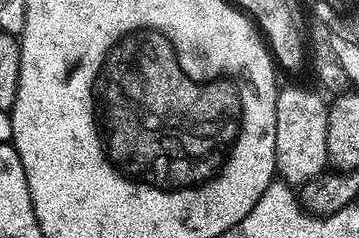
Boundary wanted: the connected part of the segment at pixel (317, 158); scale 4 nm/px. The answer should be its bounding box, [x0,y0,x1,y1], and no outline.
[276,87,329,186]

